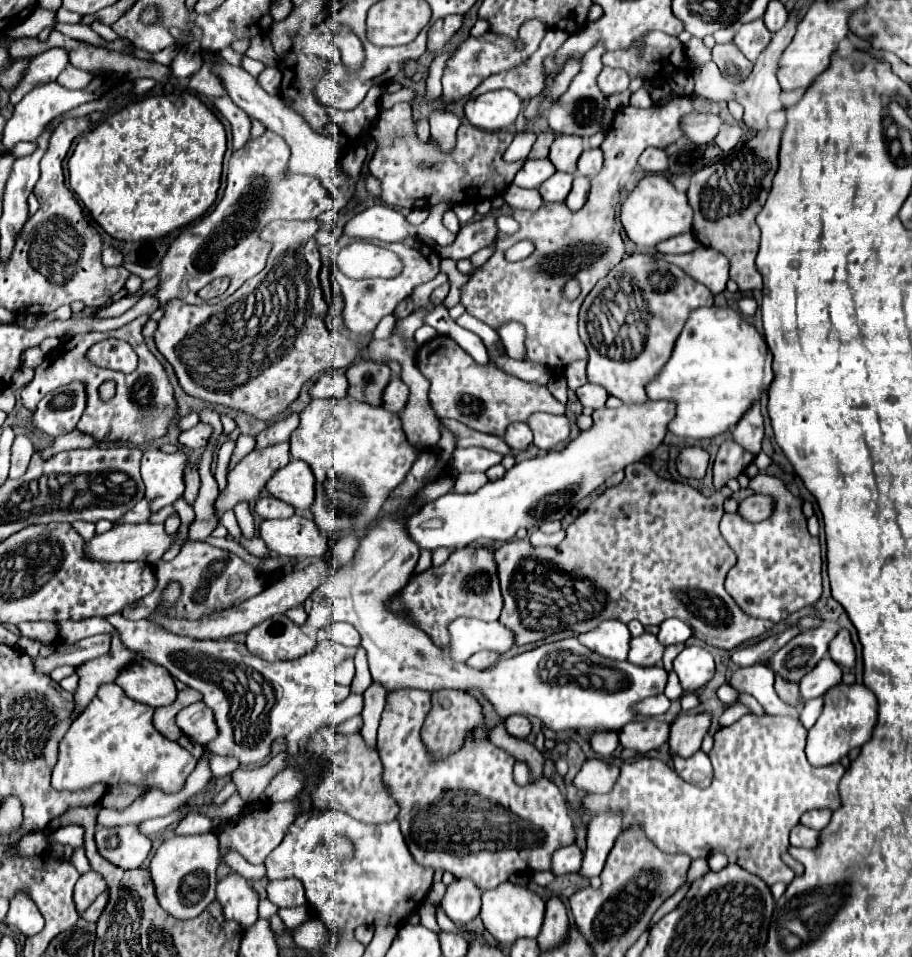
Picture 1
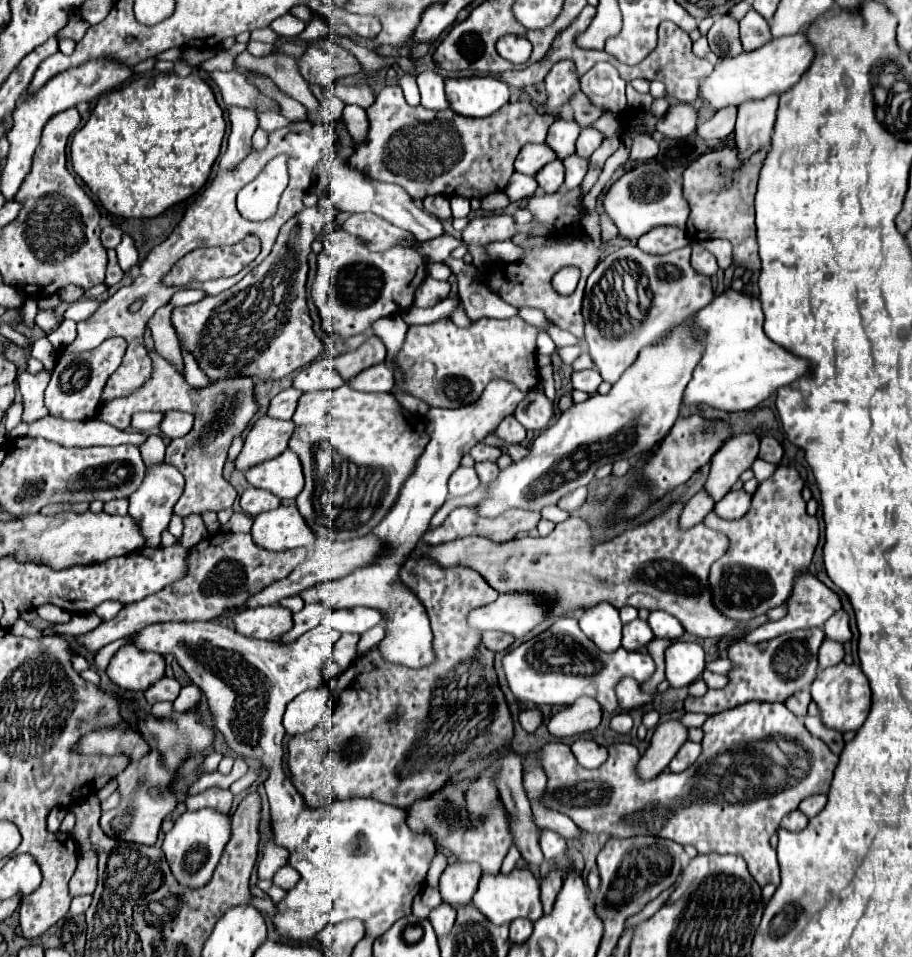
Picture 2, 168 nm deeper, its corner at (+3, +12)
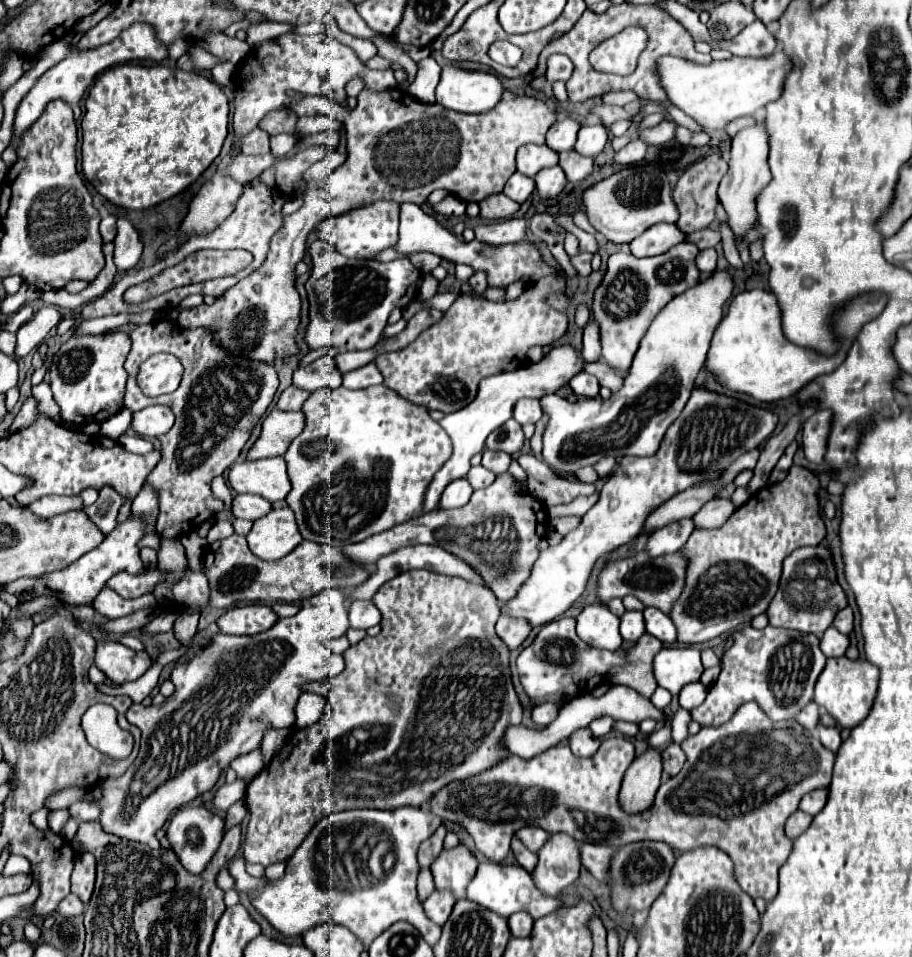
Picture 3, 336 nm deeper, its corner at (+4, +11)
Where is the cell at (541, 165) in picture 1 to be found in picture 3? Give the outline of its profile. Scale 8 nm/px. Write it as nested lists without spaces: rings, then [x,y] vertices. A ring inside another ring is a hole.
[[[525,144],[517,150],[517,172],[525,176],[535,176],[539,170],[557,164],[557,152],[549,146],[539,144]]]

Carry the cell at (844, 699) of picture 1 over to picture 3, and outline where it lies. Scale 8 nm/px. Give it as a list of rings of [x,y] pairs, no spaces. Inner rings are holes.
[[[845,656],[829,658],[825,670],[815,684],[815,702],[823,706],[841,728],[855,728],[871,712],[877,696],[877,686],[879,668],[869,664],[867,660],[849,660]]]

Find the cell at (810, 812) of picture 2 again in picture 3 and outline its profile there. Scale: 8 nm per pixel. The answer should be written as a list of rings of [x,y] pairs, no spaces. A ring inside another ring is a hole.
[[[825,788],[813,790],[813,792],[809,792],[809,794],[803,796],[803,800],[801,800],[801,804],[799,804],[799,810],[809,812],[811,816],[815,816],[817,812],[823,810],[825,802],[827,802],[827,790],[825,790]]]

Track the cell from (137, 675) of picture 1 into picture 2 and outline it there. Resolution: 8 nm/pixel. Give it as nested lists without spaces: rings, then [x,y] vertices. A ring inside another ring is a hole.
[[[126,645],[116,651],[106,669],[110,681],[126,691],[146,691],[164,677],[164,657]]]

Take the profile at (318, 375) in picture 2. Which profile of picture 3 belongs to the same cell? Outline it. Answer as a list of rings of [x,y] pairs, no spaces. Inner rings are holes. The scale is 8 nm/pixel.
[[[323,356],[307,366],[299,366],[293,374],[293,386],[307,392],[315,392],[319,388],[339,388],[341,372],[331,356]]]

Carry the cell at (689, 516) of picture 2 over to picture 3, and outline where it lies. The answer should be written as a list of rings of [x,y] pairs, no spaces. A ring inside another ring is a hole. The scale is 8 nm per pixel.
[[[685,518],[685,520],[679,520],[679,522],[667,524],[667,526],[655,530],[649,536],[649,542],[647,542],[645,550],[649,550],[651,556],[677,552],[679,548],[685,546],[685,542],[689,540],[689,536],[691,536],[693,530],[695,530],[693,518]]]

